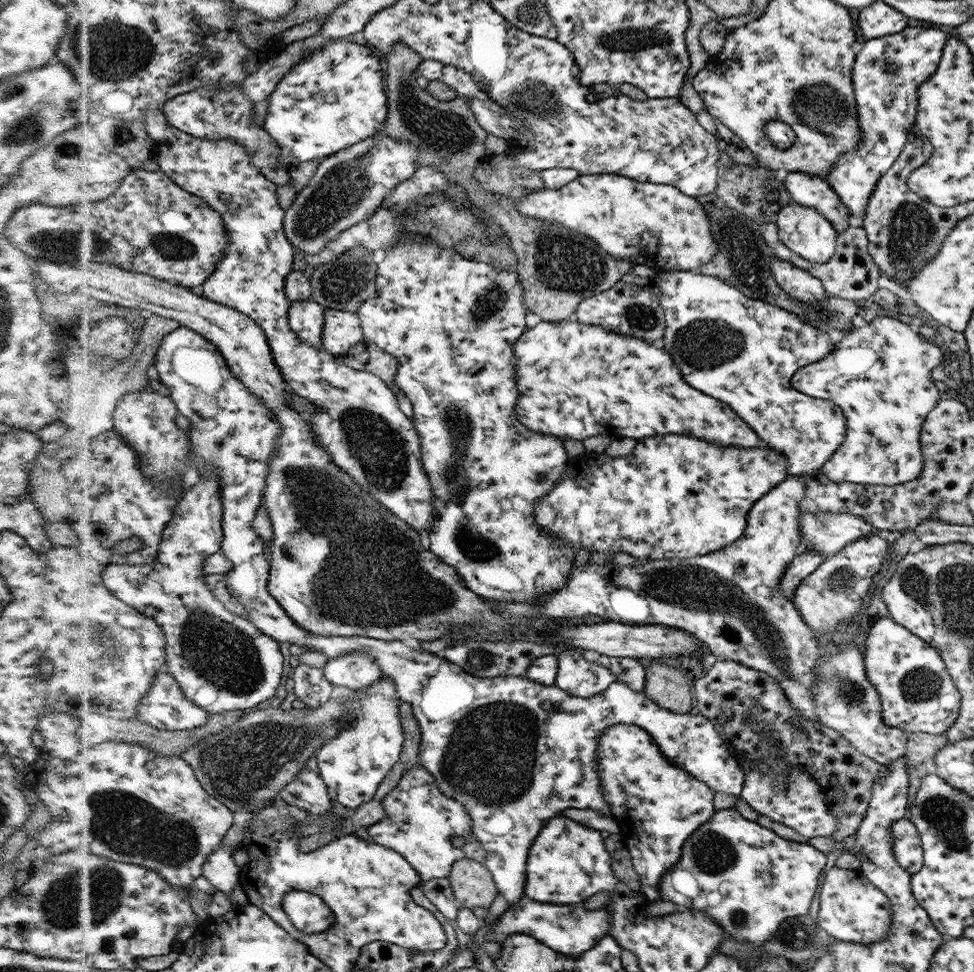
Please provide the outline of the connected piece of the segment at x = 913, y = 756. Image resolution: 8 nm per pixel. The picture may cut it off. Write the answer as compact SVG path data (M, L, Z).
M908 733L905 756L907 770L911 772L915 766L924 764L927 760L933 760L935 754L947 743L946 734Z

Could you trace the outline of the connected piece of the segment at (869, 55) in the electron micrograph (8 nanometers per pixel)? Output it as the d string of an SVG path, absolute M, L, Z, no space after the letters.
M908 26L888 37L866 39L857 53L855 98L860 98L856 106L860 106L861 141L857 149L838 157L824 178L852 217L864 219L880 177L903 152L908 131L915 126L919 84L935 73L948 37L950 35L940 29Z

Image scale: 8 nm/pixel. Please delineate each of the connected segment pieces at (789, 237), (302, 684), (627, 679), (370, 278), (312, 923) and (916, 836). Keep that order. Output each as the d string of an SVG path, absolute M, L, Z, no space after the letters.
M786 204L778 212L776 225L779 239L784 246L803 260L814 264L824 264L836 254L838 232L835 226L832 226L832 223L814 208L806 208L800 204Z
M300 665L294 674L295 695L307 707L316 709L331 701L333 685L328 682L324 669Z
M593 650L583 652L583 656L587 659L587 662L594 662L608 668L614 674L616 682L622 682L631 687L632 690L644 694L647 676L642 661L630 657L609 657Z
M354 246L338 256L334 262L318 265L311 277L314 298L327 309L357 312L360 305L377 295L375 280L377 264L373 252L364 246Z
M295 890L287 894L284 904L292 922L306 936L326 932L335 924L335 915L324 897L306 890Z
M904 817L896 821L891 830L895 840L893 850L897 861L910 874L918 873L924 864L922 838L918 827Z

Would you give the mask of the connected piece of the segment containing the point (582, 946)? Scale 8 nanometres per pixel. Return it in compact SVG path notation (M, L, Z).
M526 896L506 909L491 927L481 926L472 938L480 946L486 941L501 944L509 934L521 932L522 934L530 934L540 940L540 943L550 946L552 950L559 951L562 955L579 956L598 944L600 938L606 938L605 936L609 935L612 916L606 907L594 911L584 909L582 903L558 905L536 902Z

